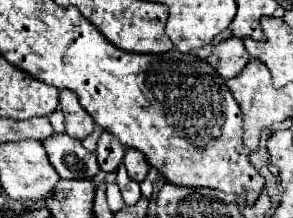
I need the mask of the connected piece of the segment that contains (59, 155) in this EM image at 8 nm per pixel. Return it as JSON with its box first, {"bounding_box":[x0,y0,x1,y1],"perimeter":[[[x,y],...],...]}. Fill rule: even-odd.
{"bounding_box":[43,133,99,179],"perimeter":[[[67,133],[51,135],[43,141],[43,147],[61,179],[93,179],[99,173],[97,155]]]}

